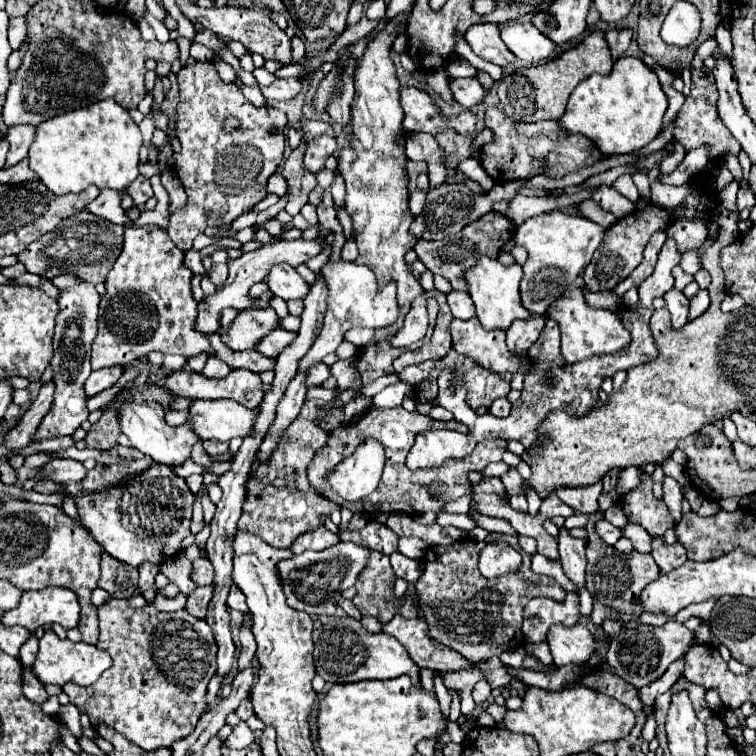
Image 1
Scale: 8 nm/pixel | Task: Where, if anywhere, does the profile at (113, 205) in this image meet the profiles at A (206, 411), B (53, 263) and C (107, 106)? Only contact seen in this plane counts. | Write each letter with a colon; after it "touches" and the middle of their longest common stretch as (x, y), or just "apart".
A: apart
B: touches (104, 219)
C: touches (113, 188)

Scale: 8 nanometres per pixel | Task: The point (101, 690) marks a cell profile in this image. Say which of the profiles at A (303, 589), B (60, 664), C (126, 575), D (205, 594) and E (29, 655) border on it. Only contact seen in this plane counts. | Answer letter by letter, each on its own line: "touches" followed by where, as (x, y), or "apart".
A: apart
B: touches (99, 676)
C: touches (119, 598)
D: touches (193, 614)
E: apart

